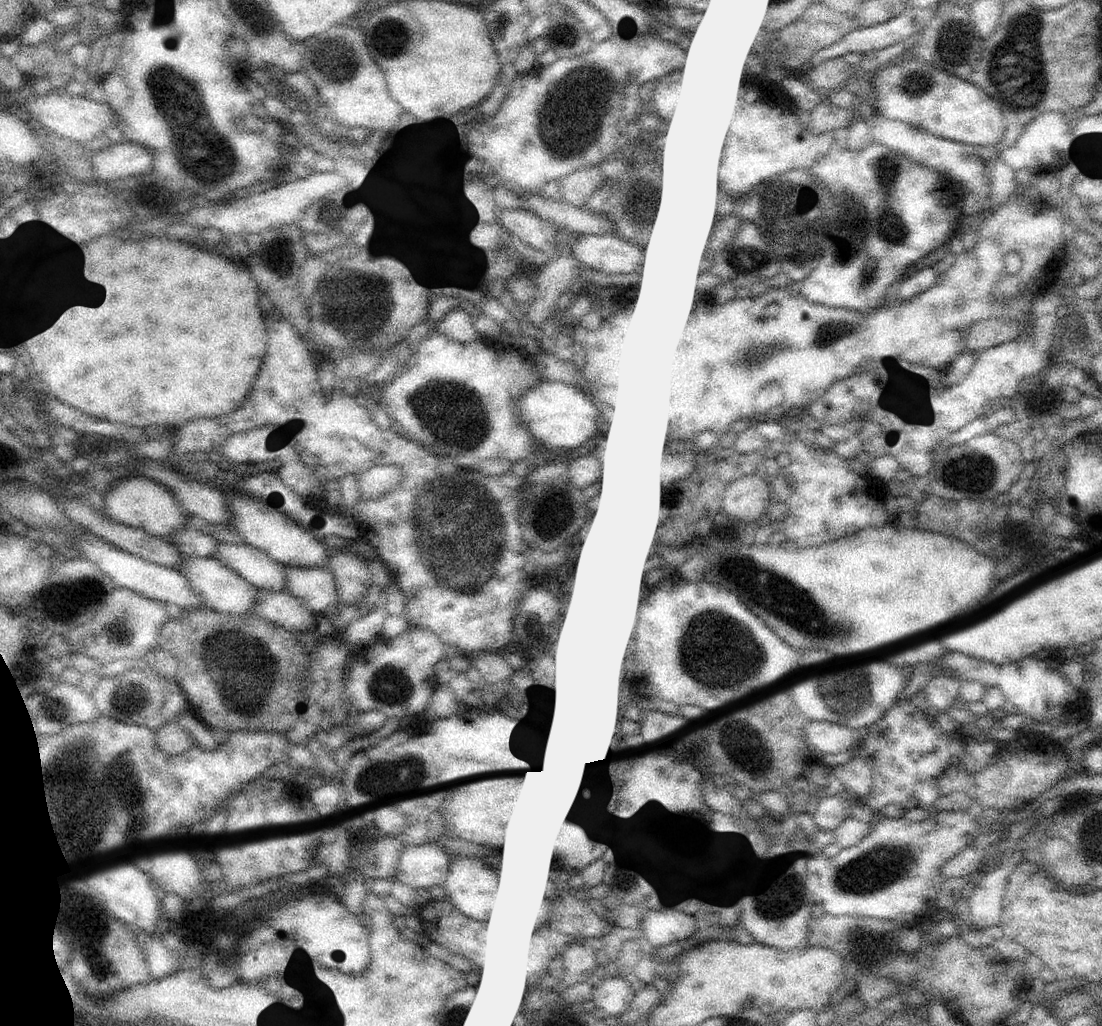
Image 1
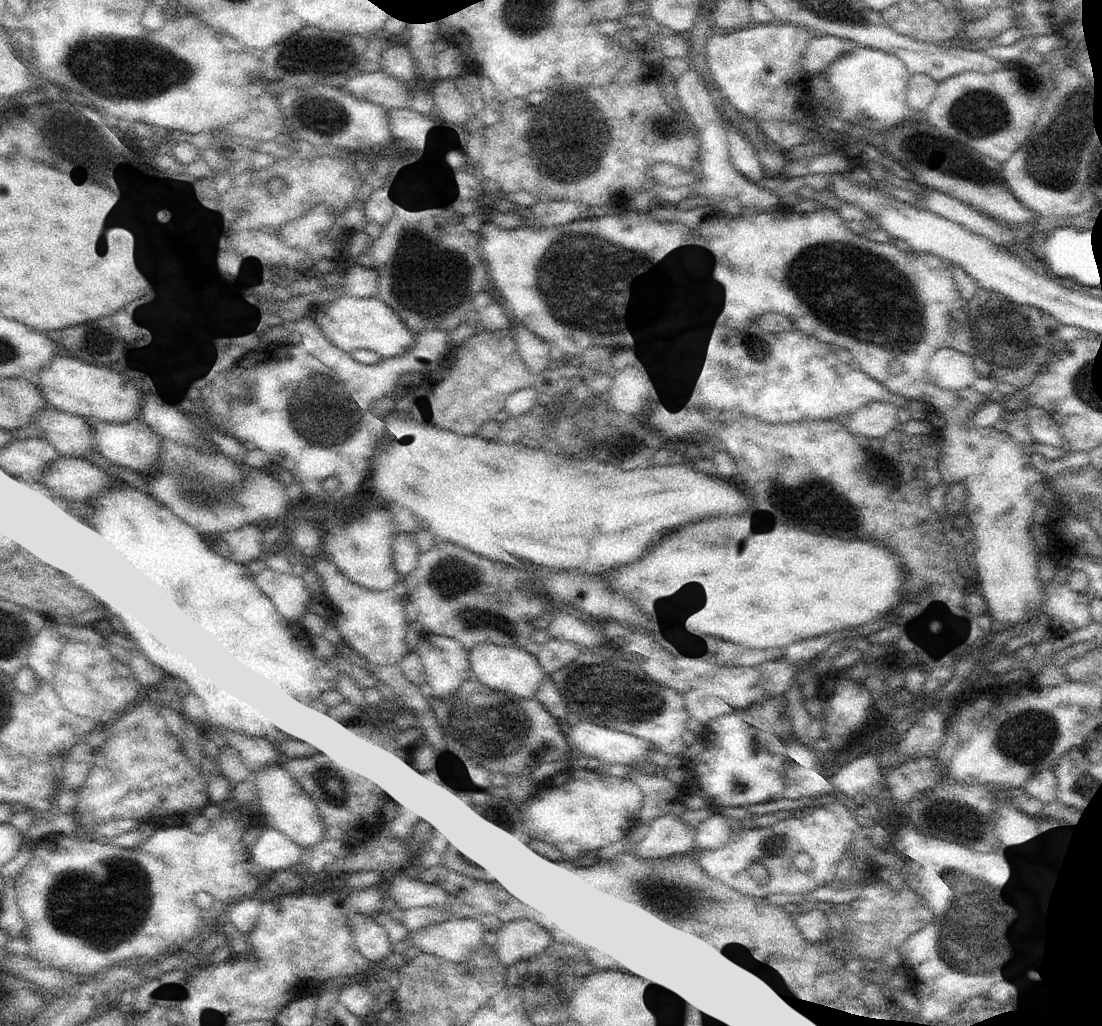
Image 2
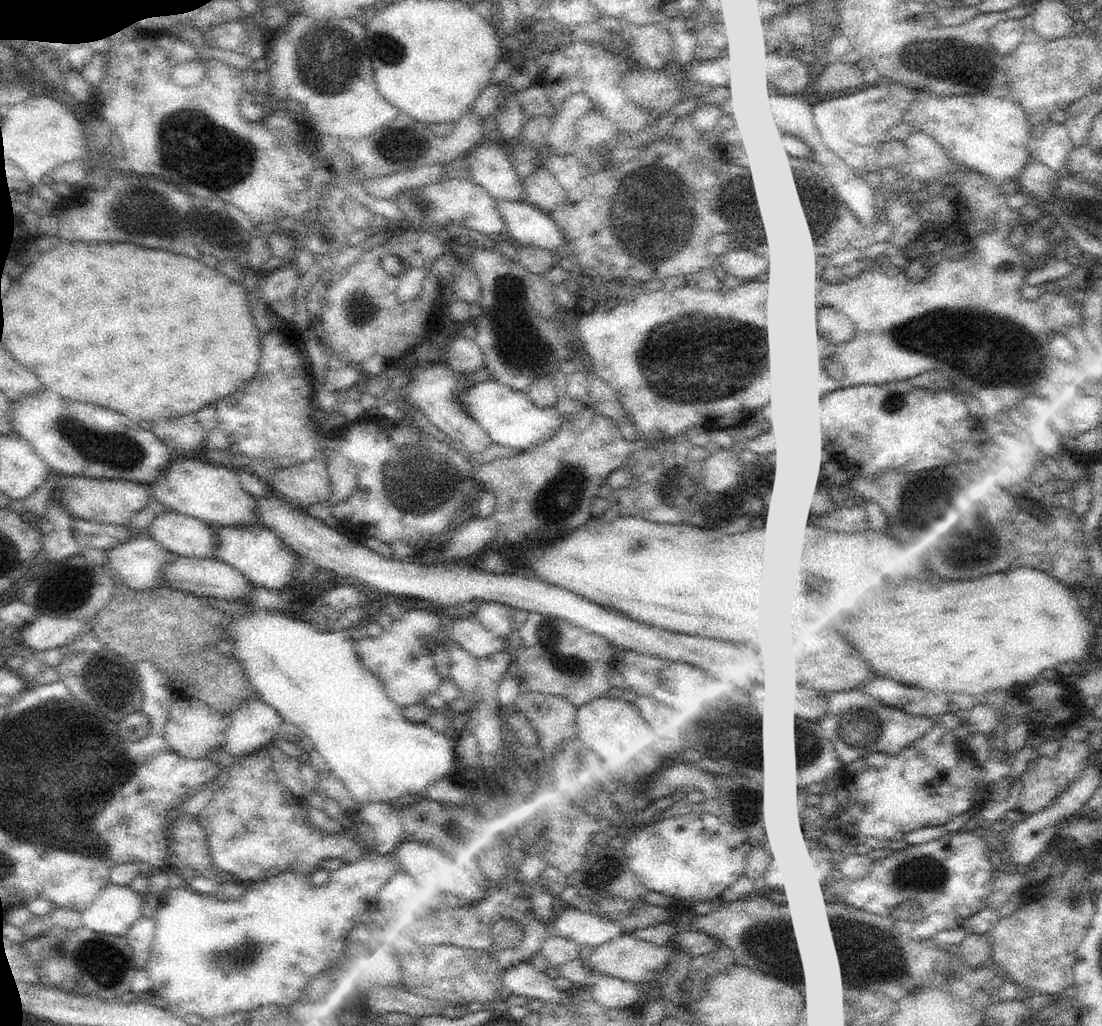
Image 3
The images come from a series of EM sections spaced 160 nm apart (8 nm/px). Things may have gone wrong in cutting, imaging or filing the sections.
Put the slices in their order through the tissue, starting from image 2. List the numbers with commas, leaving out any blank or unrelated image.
2, 3, 1

